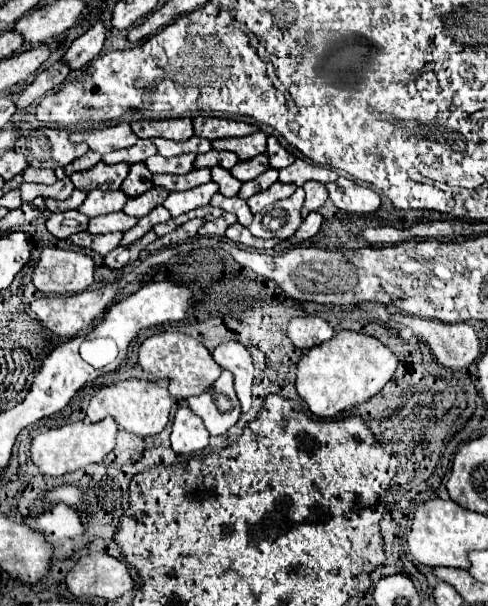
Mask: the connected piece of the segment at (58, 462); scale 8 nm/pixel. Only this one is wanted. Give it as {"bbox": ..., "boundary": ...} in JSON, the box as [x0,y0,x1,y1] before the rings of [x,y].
{"bbox":[30,417,118,477],"boundary":[[[106,417],[98,423],[78,421],[78,423],[58,427],[52,431],[52,437],[34,437],[32,447],[30,447],[32,463],[44,475],[50,475],[50,477],[58,477],[58,475],[82,469],[90,463],[100,463],[114,449],[116,431],[118,431],[118,423],[114,423],[114,419],[110,419],[110,417]]]}

